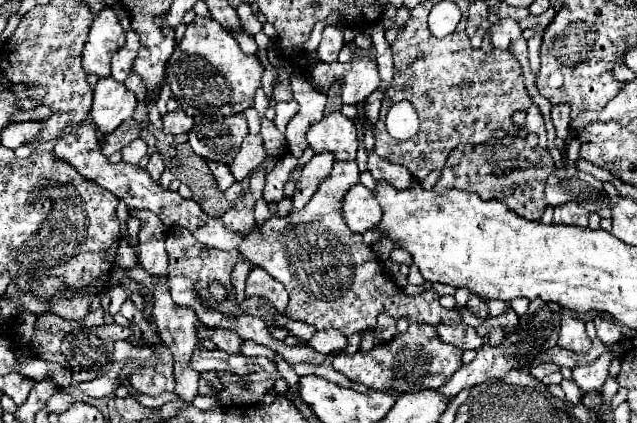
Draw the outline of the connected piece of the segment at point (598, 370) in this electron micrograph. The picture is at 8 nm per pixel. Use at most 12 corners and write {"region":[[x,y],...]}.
{"region":[[613,351],[585,367],[573,369],[573,381],[583,393],[603,387]]}

